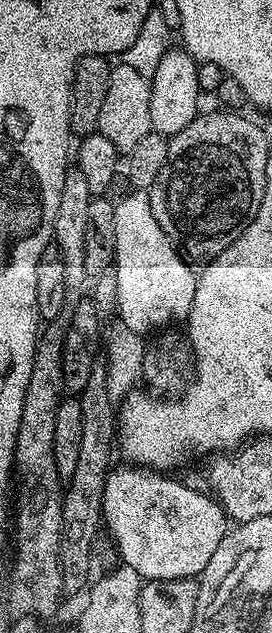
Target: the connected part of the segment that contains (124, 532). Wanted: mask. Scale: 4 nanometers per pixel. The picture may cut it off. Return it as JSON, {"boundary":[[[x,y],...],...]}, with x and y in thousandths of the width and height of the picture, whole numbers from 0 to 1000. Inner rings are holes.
{"boundary":[[[500,735],[445,736],[460,738],[419,736],[404,742],[386,754],[386,769],[371,774],[379,833],[382,837],[401,837],[401,845],[445,875],[441,888],[496,899],[496,905],[511,905],[533,918],[735,910],[739,902],[761,899],[761,886],[776,886],[790,867],[805,867],[805,855],[831,837],[813,796],[779,780],[735,782],[717,771],[691,769],[651,757],[621,757],[636,754],[574,741]]]}

